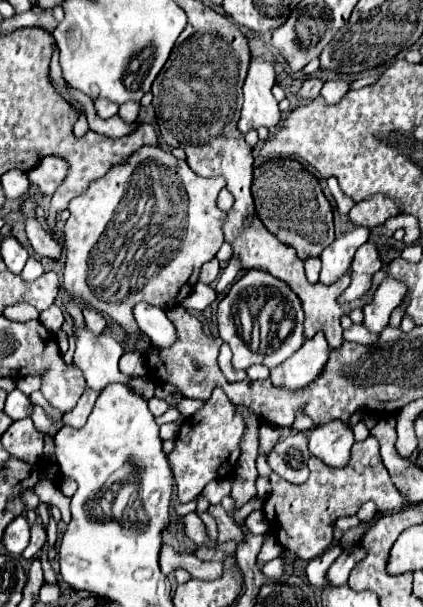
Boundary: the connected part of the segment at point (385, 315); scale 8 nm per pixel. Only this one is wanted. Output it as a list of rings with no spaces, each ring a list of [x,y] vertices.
[[[386,276],[386,280],[382,280],[378,290],[374,292],[374,300],[364,306],[364,326],[380,334],[390,320],[390,312],[404,300],[404,294],[406,284],[392,276]]]

